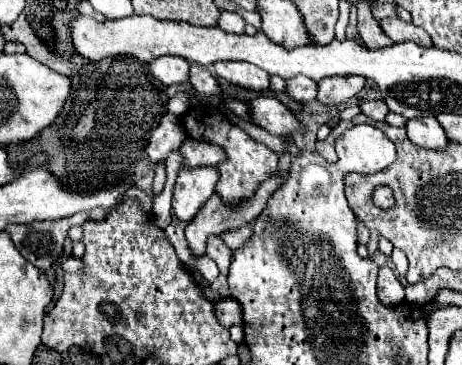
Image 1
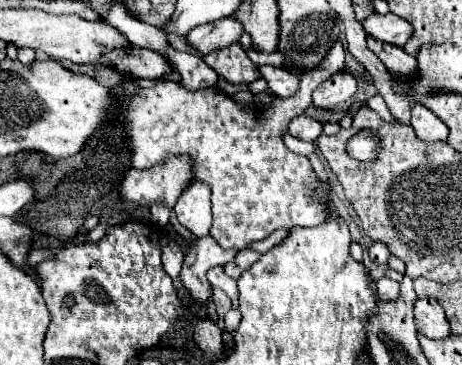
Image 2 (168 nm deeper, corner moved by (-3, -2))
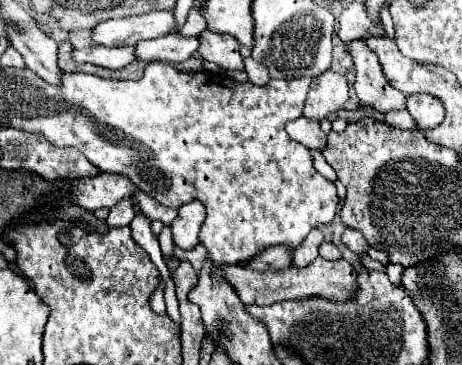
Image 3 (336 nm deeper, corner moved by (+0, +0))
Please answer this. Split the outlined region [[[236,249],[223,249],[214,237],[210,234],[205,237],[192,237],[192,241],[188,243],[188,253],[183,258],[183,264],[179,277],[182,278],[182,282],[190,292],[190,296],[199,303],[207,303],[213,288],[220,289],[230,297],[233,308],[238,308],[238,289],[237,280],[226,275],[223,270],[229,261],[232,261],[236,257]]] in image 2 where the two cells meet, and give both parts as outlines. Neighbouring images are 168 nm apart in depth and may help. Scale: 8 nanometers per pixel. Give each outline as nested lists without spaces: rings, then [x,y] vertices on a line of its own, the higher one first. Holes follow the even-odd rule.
[[[210,234],[205,237],[192,237],[179,277],[195,301],[207,303],[211,297],[213,288],[208,282],[208,270],[225,266],[236,254],[236,249],[223,249]]]
[[[216,266],[213,267],[213,269],[209,269],[207,278],[212,288],[224,291],[224,293],[230,297],[233,308],[238,308],[237,280],[226,275],[226,273],[224,273],[223,266]]]

